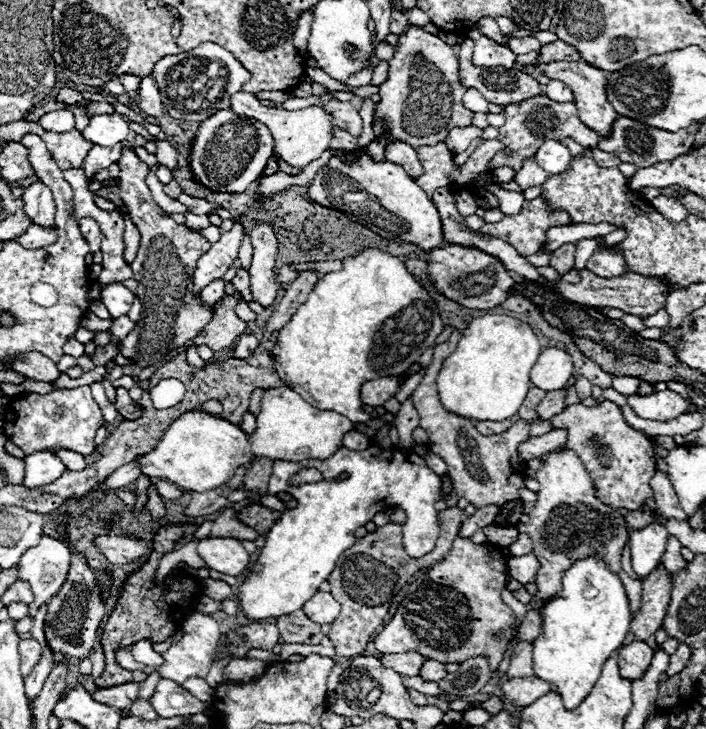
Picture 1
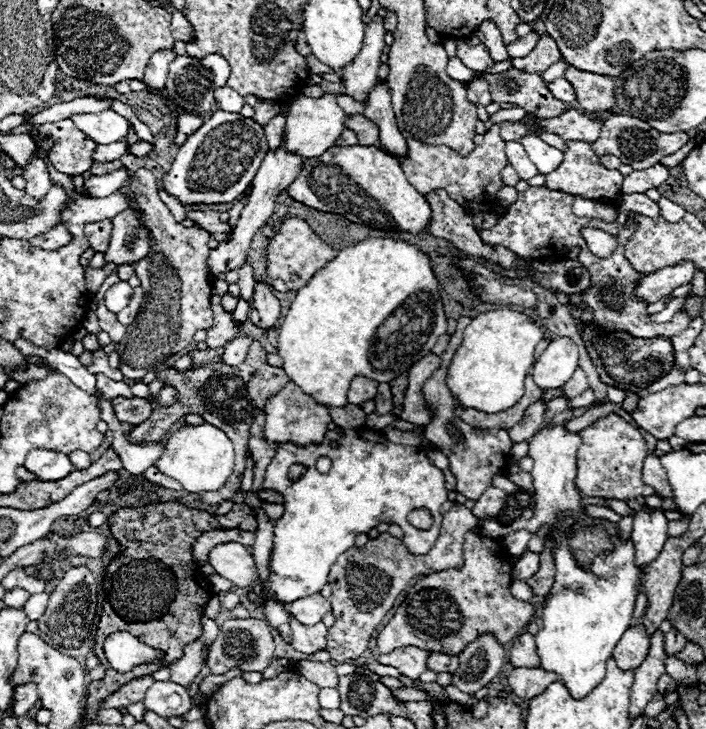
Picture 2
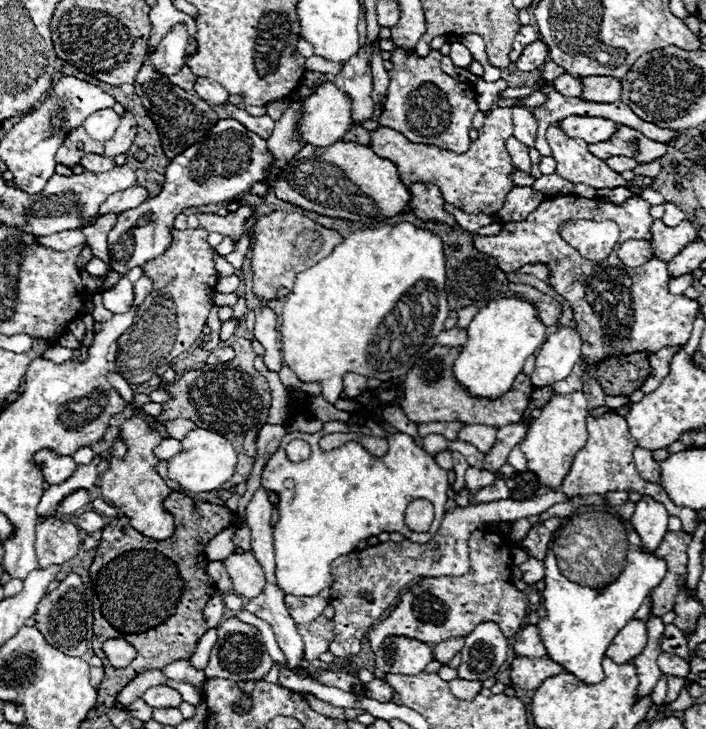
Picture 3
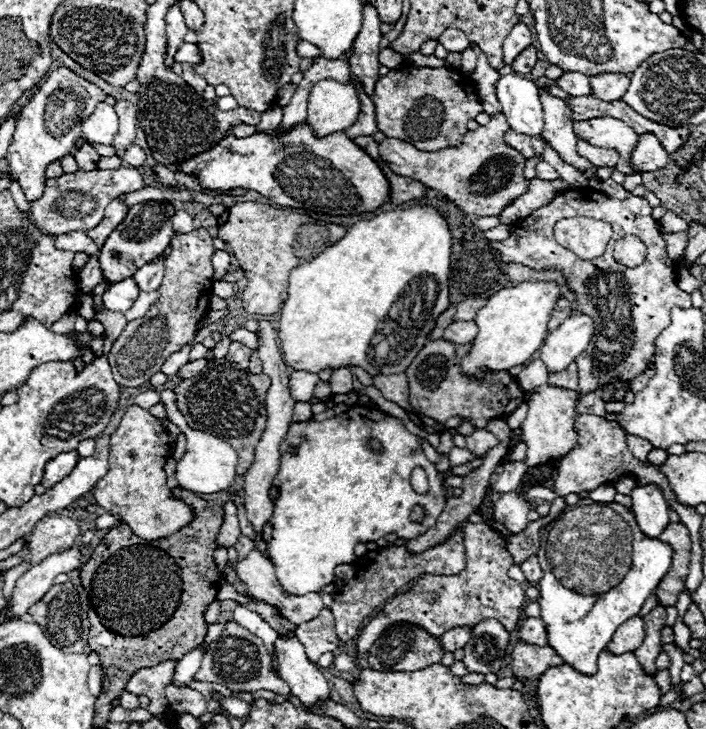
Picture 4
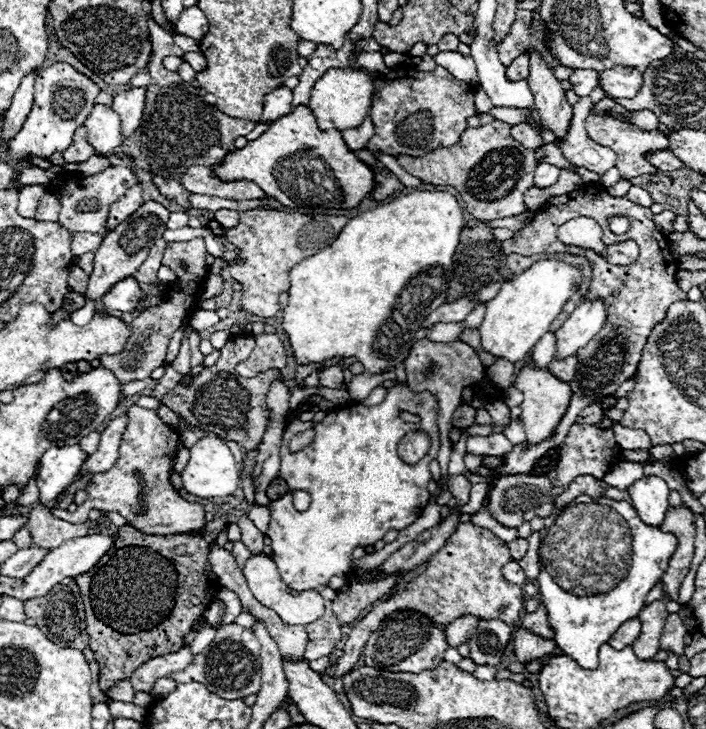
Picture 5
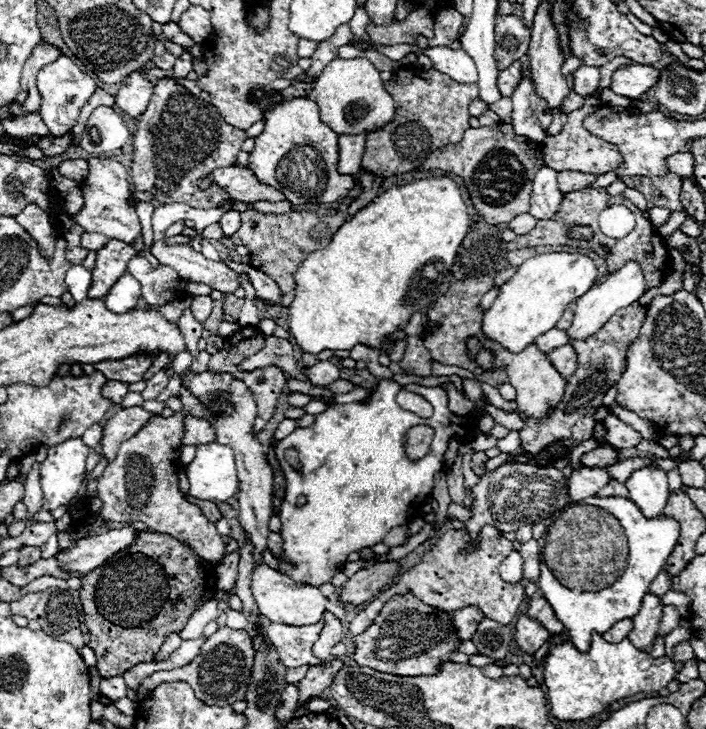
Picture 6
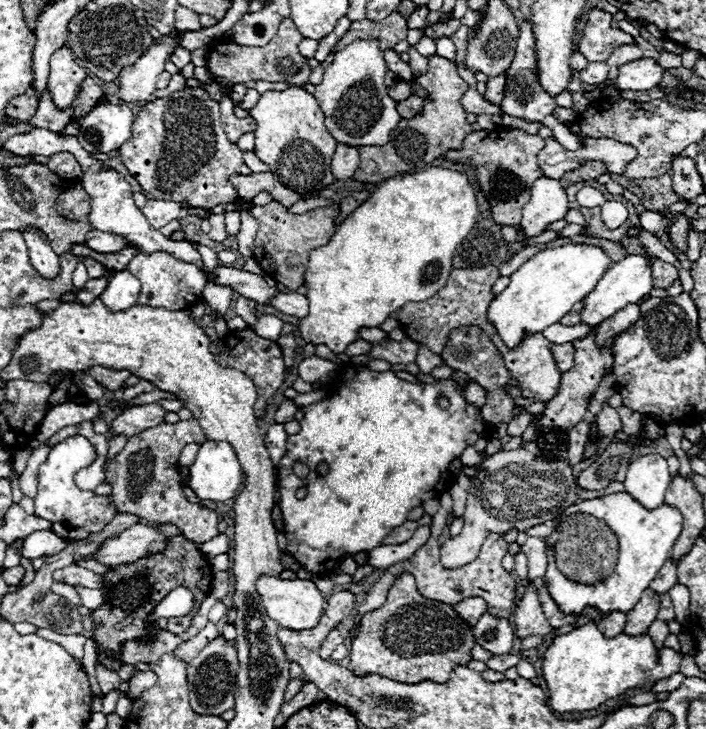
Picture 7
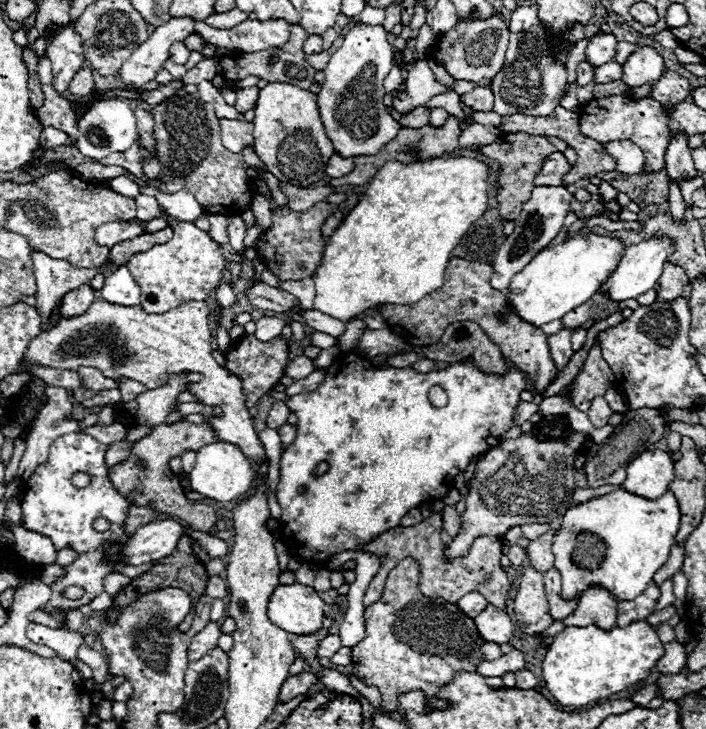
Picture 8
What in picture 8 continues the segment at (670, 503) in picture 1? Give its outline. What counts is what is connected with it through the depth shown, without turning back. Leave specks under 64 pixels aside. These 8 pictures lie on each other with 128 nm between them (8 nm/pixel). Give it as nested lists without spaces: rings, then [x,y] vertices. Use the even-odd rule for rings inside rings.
[[[596,396],[596,398],[592,400],[592,404],[590,404],[588,412],[586,412],[588,420],[590,420],[590,422],[592,422],[596,428],[606,426],[606,424],[608,424],[608,418],[610,418],[612,414],[614,414],[614,412],[610,410],[608,402],[606,402],[602,396]]]

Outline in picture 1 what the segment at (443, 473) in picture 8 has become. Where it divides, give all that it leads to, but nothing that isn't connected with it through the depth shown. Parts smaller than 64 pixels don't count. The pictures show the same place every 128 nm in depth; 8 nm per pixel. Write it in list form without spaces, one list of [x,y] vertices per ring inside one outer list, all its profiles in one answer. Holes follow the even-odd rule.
[[[370,444],[368,450],[362,452],[342,446],[326,460],[274,460],[268,492],[288,492],[298,500],[298,506],[284,512],[270,528],[266,546],[260,550],[246,582],[238,588],[240,606],[250,620],[268,620],[300,610],[302,604],[316,594],[318,586],[326,582],[340,554],[356,542],[356,528],[366,526],[384,508],[400,506],[406,512],[402,542],[410,556],[426,556],[434,550],[438,540],[438,510],[434,508],[434,502],[442,500],[442,478],[410,448],[388,450]],[[300,468],[318,468],[322,480],[298,488],[288,486],[288,478]],[[342,472],[348,474],[346,480],[338,480]]]

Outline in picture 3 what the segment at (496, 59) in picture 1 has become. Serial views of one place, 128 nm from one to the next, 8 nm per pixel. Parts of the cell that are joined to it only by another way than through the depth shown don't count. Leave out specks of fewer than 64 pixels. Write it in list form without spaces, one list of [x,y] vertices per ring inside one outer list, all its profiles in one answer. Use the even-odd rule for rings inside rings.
[[[454,42],[454,44],[450,44],[450,60],[452,60],[452,64],[454,66],[458,66],[458,68],[464,68],[464,66],[468,66],[470,62],[472,62],[472,54],[468,52],[468,48],[464,46],[464,44],[460,44],[460,42]]]

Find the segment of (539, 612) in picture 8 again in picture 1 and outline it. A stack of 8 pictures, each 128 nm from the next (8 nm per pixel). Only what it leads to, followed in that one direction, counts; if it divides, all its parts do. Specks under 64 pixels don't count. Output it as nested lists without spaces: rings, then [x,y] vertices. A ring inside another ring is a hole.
[[[530,676],[530,678],[518,678],[518,680],[506,680],[502,684],[502,692],[504,698],[508,702],[512,702],[514,706],[528,706],[532,702],[536,702],[540,696],[548,694],[550,690],[554,690],[554,686],[538,676]]]

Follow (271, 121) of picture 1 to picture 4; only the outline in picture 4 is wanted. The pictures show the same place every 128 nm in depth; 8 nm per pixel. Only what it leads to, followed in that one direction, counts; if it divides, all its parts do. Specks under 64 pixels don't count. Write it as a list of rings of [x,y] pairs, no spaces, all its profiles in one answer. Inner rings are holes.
[[[186,66],[186,68],[184,68],[182,78],[184,78],[196,92],[202,92],[202,90],[206,88],[206,80],[204,80],[192,66]],[[320,80],[308,98],[308,124],[318,136],[350,128],[360,114],[360,98],[352,84]]]

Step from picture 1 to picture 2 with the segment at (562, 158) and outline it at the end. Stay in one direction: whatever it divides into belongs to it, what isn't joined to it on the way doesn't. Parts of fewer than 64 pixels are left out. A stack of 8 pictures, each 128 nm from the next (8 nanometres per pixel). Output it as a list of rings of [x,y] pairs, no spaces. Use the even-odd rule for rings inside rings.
[[[526,134],[520,144],[526,148],[526,154],[530,156],[530,160],[536,164],[540,174],[550,174],[554,172],[560,162],[562,162],[562,152],[558,148],[548,146],[546,142],[542,142],[538,136],[534,134]]]

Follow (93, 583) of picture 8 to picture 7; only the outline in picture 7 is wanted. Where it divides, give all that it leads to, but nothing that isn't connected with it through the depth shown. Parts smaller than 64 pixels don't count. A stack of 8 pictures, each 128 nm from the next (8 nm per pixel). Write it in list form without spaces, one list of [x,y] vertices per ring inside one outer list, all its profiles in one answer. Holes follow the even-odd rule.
[[[70,436],[64,442],[56,444],[48,460],[38,470],[38,494],[34,498],[34,516],[52,522],[52,532],[66,542],[84,540],[92,532],[102,530],[118,514],[116,506],[110,502],[110,496],[96,496],[92,490],[80,490],[72,476],[84,466],[90,466],[96,460],[96,448],[84,436]]]

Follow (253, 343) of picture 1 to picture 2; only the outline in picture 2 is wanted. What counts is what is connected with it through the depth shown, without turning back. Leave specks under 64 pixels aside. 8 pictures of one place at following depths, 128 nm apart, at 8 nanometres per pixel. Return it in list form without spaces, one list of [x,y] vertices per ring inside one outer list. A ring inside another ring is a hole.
[[[242,336],[230,340],[226,344],[224,354],[222,354],[222,362],[226,362],[226,364],[240,364],[246,358],[250,342],[252,342],[252,338],[242,338]]]

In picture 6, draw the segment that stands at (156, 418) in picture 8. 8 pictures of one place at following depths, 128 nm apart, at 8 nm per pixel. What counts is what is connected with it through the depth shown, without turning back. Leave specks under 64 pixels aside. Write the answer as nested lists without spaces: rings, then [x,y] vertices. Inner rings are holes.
[[[126,408],[126,410],[116,412],[104,424],[104,436],[100,442],[102,456],[106,456],[112,462],[116,458],[120,444],[124,440],[132,438],[152,416],[154,416],[154,412],[148,412],[144,408]]]

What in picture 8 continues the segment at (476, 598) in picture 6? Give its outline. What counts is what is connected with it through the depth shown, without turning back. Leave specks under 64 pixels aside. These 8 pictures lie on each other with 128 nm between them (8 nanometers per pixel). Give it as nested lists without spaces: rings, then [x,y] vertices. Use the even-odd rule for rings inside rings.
[[[430,514],[424,522],[410,526],[410,528],[402,528],[397,526],[392,528],[390,532],[384,532],[382,536],[374,538],[370,544],[366,544],[366,548],[358,548],[358,552],[364,554],[376,554],[382,556],[382,566],[378,570],[378,574],[372,578],[370,586],[366,588],[364,594],[364,606],[374,604],[376,600],[380,600],[382,592],[384,592],[384,584],[386,584],[386,576],[388,572],[402,562],[404,558],[412,556],[414,560],[418,560],[420,564],[420,590],[424,596],[430,598],[444,598],[452,604],[456,604],[464,594],[468,592],[480,592],[482,596],[486,596],[488,604],[496,606],[496,608],[506,608],[506,594],[510,590],[510,582],[506,572],[500,566],[500,556],[502,556],[502,542],[498,536],[480,536],[472,542],[470,552],[462,558],[454,558],[448,560],[444,556],[446,544],[442,542],[440,532],[443,530],[442,516],[440,514]]]

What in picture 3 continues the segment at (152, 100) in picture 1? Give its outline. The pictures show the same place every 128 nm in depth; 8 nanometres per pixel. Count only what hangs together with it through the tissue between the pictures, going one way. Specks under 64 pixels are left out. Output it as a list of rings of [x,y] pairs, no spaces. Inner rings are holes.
[[[178,22],[172,26],[172,30],[160,40],[156,52],[152,54],[152,64],[158,72],[172,76],[182,68],[184,56],[186,56],[186,44],[188,44],[188,32],[186,24]]]

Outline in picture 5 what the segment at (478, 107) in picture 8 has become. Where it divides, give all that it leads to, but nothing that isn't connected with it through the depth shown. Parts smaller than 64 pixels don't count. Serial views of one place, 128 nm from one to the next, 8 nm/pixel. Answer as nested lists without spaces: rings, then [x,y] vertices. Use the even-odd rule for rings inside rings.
[[[528,54],[518,56],[508,68],[506,68],[508,80],[526,80],[528,78]]]

